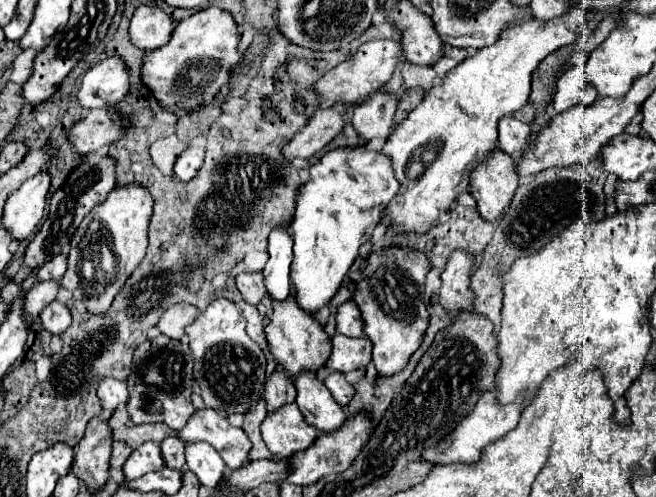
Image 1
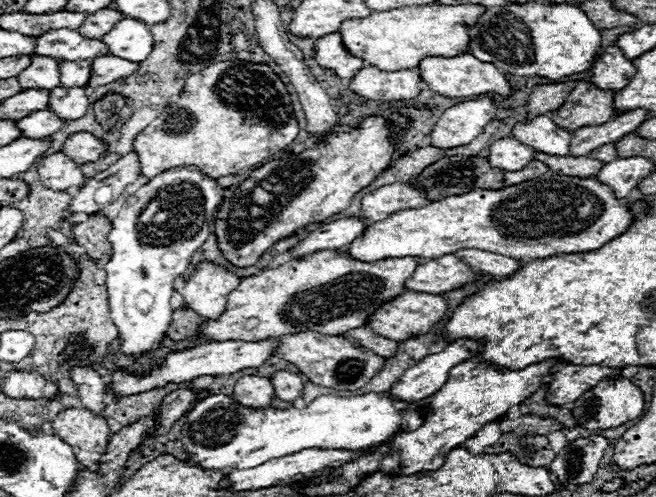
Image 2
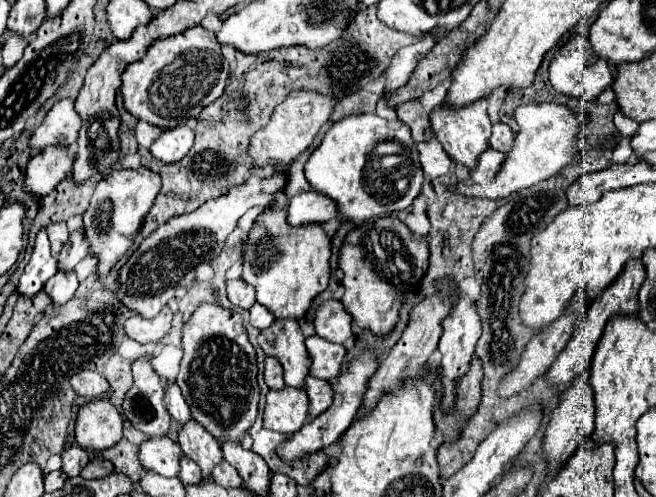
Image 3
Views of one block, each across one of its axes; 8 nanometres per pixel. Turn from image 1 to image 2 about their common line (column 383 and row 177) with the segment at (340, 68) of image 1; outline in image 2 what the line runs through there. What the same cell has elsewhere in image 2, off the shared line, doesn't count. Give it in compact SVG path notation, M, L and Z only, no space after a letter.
M62 152L44 156L42 162L38 162L38 174L40 174L40 182L56 192L64 192L70 186L82 188L86 184L80 166Z

